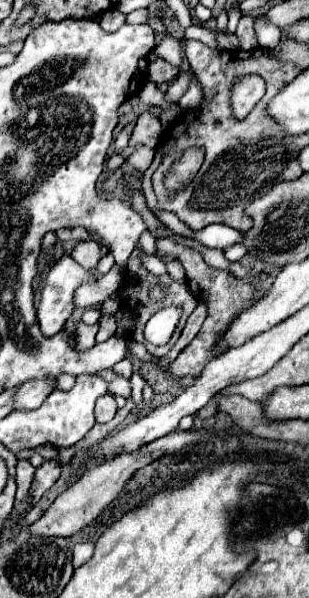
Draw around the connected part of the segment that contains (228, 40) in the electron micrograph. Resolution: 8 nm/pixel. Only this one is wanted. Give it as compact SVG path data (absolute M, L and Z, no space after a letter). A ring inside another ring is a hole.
M215 30L215 33L221 50L232 50L238 48L239 41L237 40L235 34L231 34L230 36L223 36L223 34L221 34L221 32L218 30Z

